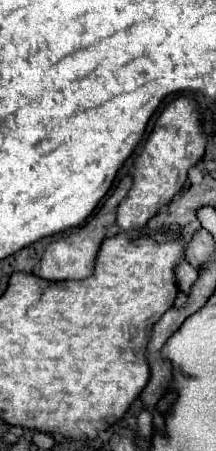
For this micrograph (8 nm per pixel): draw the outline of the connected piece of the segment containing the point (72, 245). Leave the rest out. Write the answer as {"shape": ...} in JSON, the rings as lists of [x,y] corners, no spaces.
{"shape":[[[126,175],[122,177],[122,181],[118,183],[118,187],[114,189],[114,193],[106,199],[106,203],[90,217],[90,221],[76,229],[76,231],[70,231],[66,233],[64,237],[52,241],[44,255],[42,255],[42,263],[40,263],[40,269],[38,269],[38,275],[44,277],[44,279],[52,279],[52,281],[66,281],[66,279],[84,279],[92,273],[94,269],[94,259],[96,259],[96,253],[98,253],[98,247],[102,243],[102,239],[106,237],[106,229],[108,225],[112,225],[116,221],[116,207],[118,203],[124,199],[124,195],[128,193],[128,189],[132,187],[132,177]]]}

